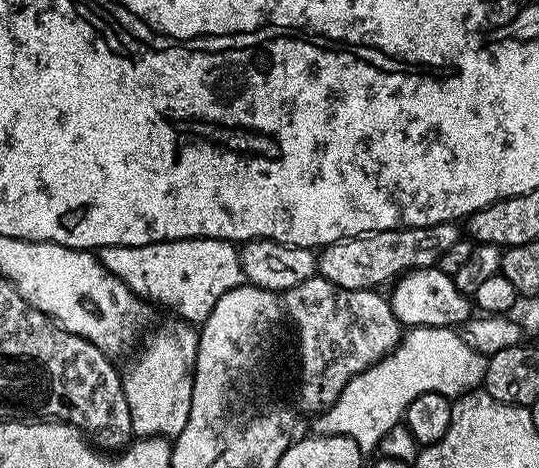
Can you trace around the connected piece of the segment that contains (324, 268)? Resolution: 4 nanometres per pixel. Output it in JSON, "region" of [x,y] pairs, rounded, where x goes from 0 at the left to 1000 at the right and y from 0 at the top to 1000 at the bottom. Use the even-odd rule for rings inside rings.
{"region":[[[835,472],[831,476],[809,476],[798,485],[738,485],[735,494],[696,494],[675,506],[660,511],[631,511],[627,519],[609,519],[594,530],[588,547],[588,585],[614,600],[622,611],[653,622],[681,622],[705,615],[705,605],[720,607],[751,585],[753,579],[776,579],[787,571],[807,571],[814,549],[844,524],[852,506],[850,479]]]}

